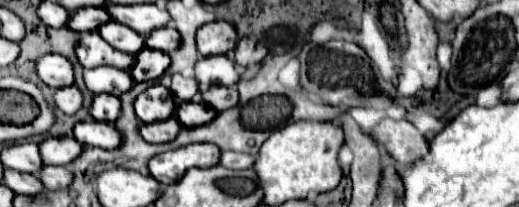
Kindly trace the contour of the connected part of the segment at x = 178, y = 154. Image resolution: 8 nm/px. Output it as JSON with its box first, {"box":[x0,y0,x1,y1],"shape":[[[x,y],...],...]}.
{"box":[148,145,220,185],"shape":[[[188,145],[180,147],[162,155],[156,155],[150,159],[148,169],[154,179],[158,179],[164,185],[178,183],[182,175],[192,167],[214,167],[218,165],[220,149],[216,145]]]}

